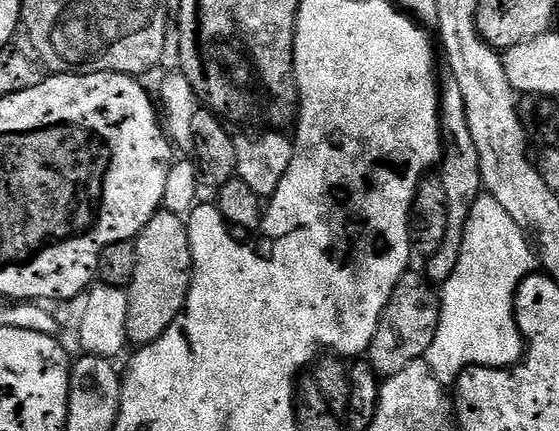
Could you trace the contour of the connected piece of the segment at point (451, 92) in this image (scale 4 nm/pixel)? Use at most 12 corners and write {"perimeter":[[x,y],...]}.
{"perimeter":[[440,81],[440,176],[448,235],[425,258],[424,276],[445,282],[460,258],[470,206],[484,193],[464,98]]}

